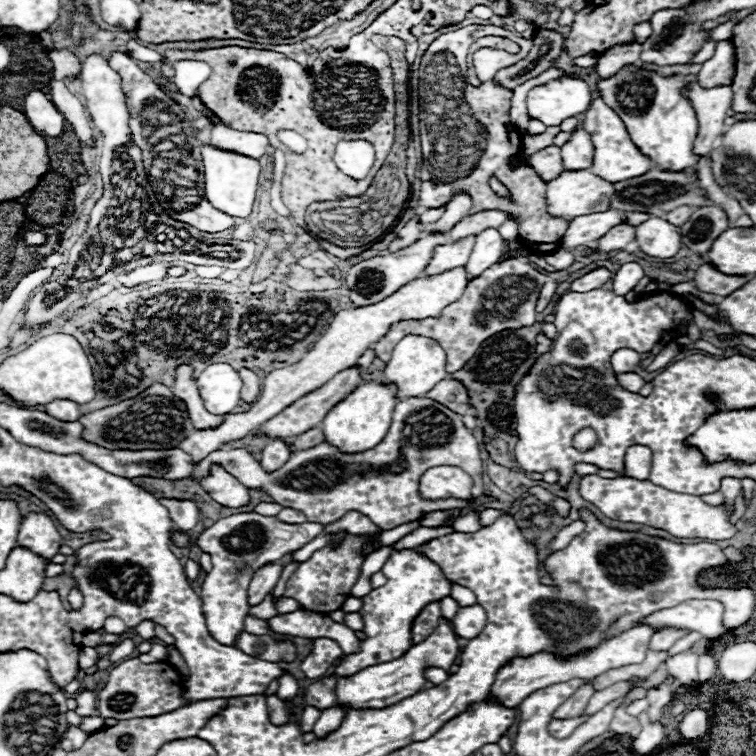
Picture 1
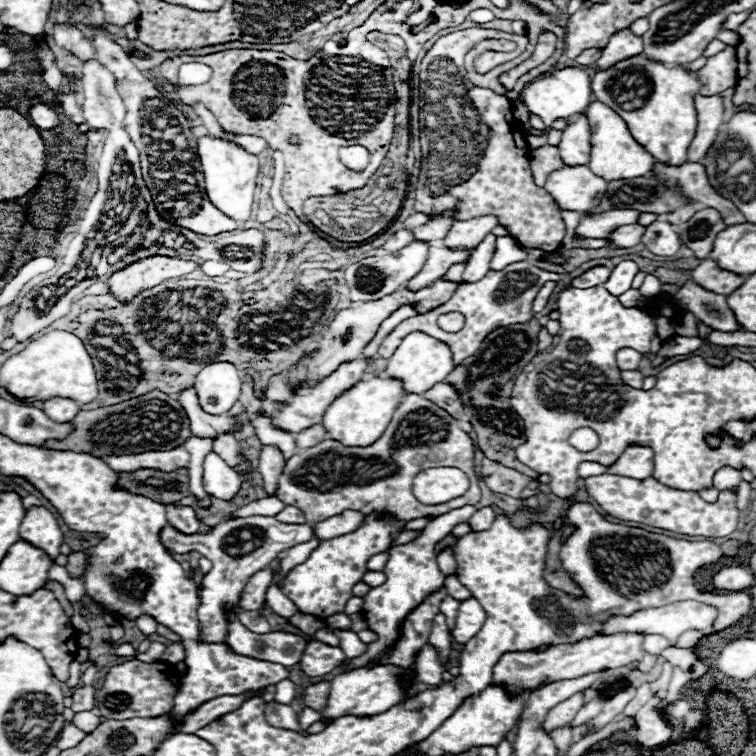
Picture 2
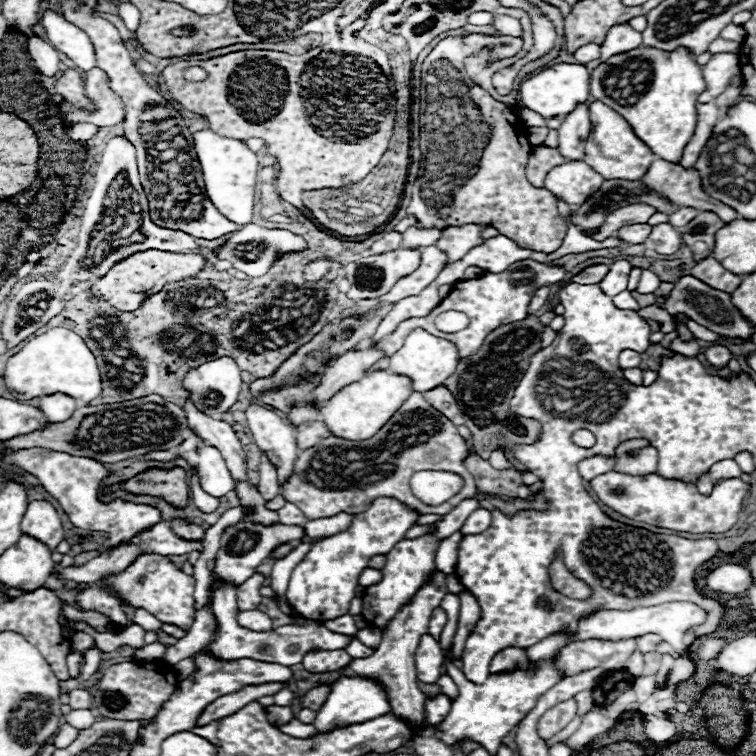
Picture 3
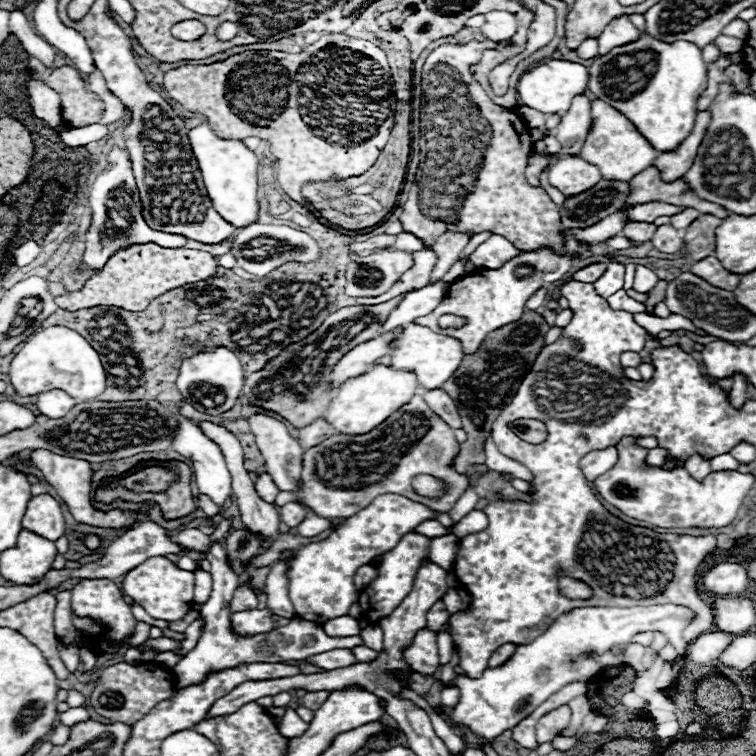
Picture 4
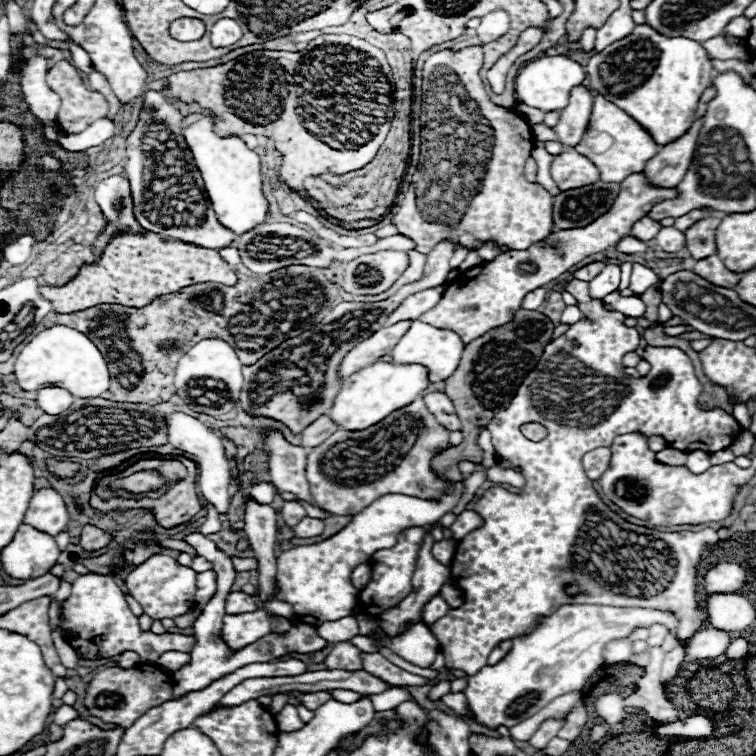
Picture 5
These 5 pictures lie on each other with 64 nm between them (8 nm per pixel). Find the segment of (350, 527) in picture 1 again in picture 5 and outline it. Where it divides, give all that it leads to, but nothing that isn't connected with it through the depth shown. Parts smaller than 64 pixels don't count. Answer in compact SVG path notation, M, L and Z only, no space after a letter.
M304 518L302 522L298 522L296 526L292 526L292 532L296 536L318 536L324 530L324 522L318 518Z

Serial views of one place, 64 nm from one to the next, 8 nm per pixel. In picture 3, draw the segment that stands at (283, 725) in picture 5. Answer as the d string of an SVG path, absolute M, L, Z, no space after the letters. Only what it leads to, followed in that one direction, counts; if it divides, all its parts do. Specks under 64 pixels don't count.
M294 720L290 726L288 726L288 734L294 736L294 738L308 738L316 732L316 728L312 724L302 724L300 720Z

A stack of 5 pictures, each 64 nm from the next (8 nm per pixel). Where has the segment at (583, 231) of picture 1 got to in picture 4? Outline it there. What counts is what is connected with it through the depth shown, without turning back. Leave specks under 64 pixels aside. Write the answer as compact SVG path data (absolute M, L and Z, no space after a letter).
M650 202L650 204L640 204L640 206L634 206L630 210L630 222L654 222L658 216L674 216L678 212L686 210L686 206L674 206L674 204L658 204L658 202Z

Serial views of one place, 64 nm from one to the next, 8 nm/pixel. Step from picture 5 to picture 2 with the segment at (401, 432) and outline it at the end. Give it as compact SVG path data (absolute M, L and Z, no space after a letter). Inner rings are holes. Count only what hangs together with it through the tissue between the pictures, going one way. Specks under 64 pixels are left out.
M408 394L396 408L390 426L386 426L378 442L362 448L342 446L340 442L328 438L318 446L294 454L280 474L276 498L284 504L298 506L310 524L342 514L344 510L356 510L362 514L370 514L372 510L388 510L406 522L422 516L440 516L480 500L480 482L474 472L474 442L460 430L458 422L446 414L446 410L418 394ZM438 466L460 468L468 476L470 488L466 494L444 504L420 504L412 494L412 480L418 472Z

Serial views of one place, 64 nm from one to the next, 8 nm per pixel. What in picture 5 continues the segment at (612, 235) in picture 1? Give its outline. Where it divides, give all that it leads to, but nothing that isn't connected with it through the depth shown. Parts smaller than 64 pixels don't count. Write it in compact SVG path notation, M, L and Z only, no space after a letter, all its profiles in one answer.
M642 218L640 222L634 224L634 228L632 228L632 236L638 238L638 240L642 240L642 242L648 242L648 240L656 238L656 234L658 234L660 228L662 228L662 224L660 224L658 220Z

